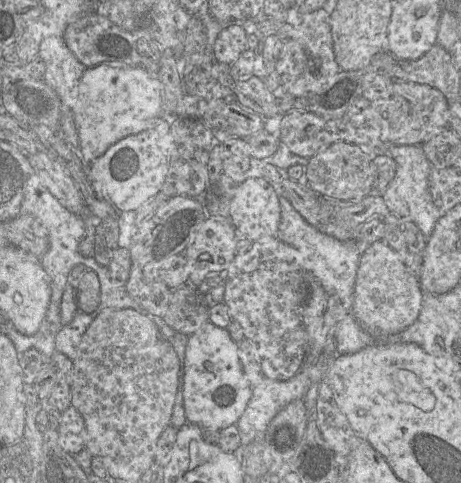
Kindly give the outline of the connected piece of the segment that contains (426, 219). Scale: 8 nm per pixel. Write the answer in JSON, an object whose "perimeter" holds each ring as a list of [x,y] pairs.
{"perimeter":[[[394,145],[387,148],[385,155],[391,156],[396,162],[396,173],[387,189],[381,194],[390,214],[415,223],[428,238],[441,216],[429,191],[429,174],[432,168],[421,145]]]}

